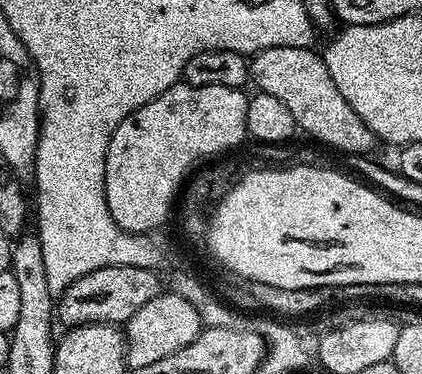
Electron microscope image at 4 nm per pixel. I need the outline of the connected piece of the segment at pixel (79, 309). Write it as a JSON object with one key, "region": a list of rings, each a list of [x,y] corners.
{"region":[[[107,266],[98,268],[70,284],[58,296],[54,306],[54,314],[65,323],[65,327],[85,326],[86,324],[123,324],[142,308],[142,304],[154,300],[161,294],[161,275],[150,268],[126,268],[125,266]]]}

